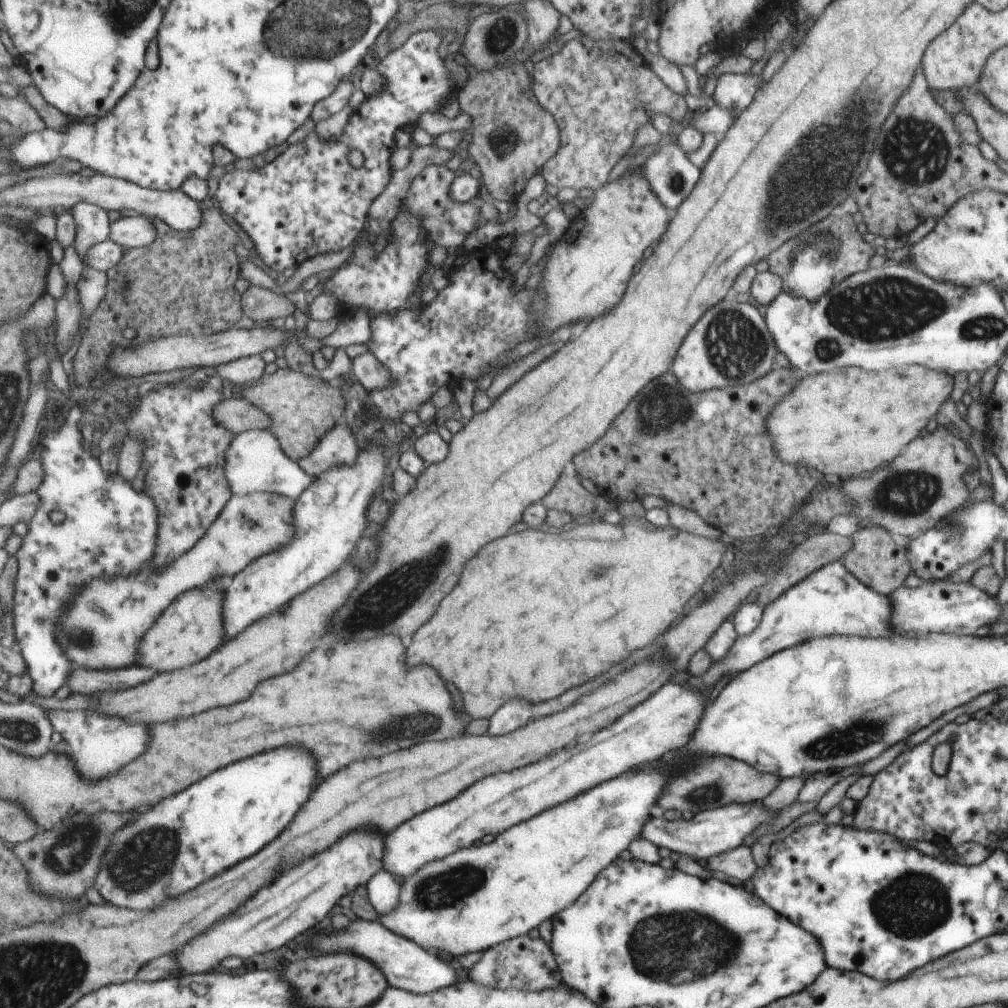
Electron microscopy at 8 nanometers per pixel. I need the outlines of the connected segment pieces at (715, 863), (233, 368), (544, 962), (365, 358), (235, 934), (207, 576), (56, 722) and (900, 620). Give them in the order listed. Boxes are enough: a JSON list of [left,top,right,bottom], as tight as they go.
[[706,846,757,883],[216,355,267,392],[468,935,563,991],[351,351,395,393],[181,830,385,974],[55,492,296,670],[49,709,149,782],[888,581,1004,636]]

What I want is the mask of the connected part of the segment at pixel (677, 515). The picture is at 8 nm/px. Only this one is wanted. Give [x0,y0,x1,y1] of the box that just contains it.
[665,502,722,540]

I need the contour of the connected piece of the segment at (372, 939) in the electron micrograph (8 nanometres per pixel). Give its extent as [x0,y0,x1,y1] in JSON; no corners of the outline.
[315,920,457,994]

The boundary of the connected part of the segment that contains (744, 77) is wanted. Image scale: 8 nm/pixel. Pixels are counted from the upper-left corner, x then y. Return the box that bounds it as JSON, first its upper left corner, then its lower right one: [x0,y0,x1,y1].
[711,73,761,116]

